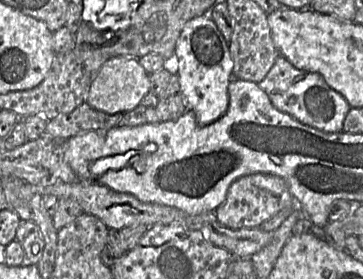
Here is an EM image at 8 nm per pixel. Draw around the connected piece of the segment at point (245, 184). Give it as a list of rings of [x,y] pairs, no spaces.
[[[255,173],[240,177],[229,187],[226,199],[214,211],[218,221],[230,229],[258,228],[282,209],[293,204],[294,198],[281,177]]]

